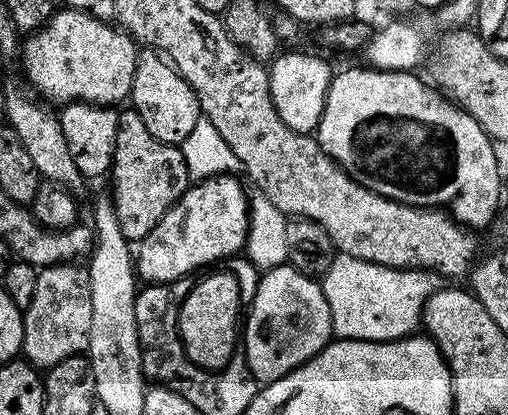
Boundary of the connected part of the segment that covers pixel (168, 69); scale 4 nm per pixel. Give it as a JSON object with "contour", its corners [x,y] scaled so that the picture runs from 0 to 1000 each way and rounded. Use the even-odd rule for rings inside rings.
{"contour":[[[283,116],[268,133],[264,202],[256,229],[258,263],[280,280],[287,311],[311,337],[354,352],[374,328],[382,299],[398,282],[382,212],[346,171],[344,159],[311,120]]]}

